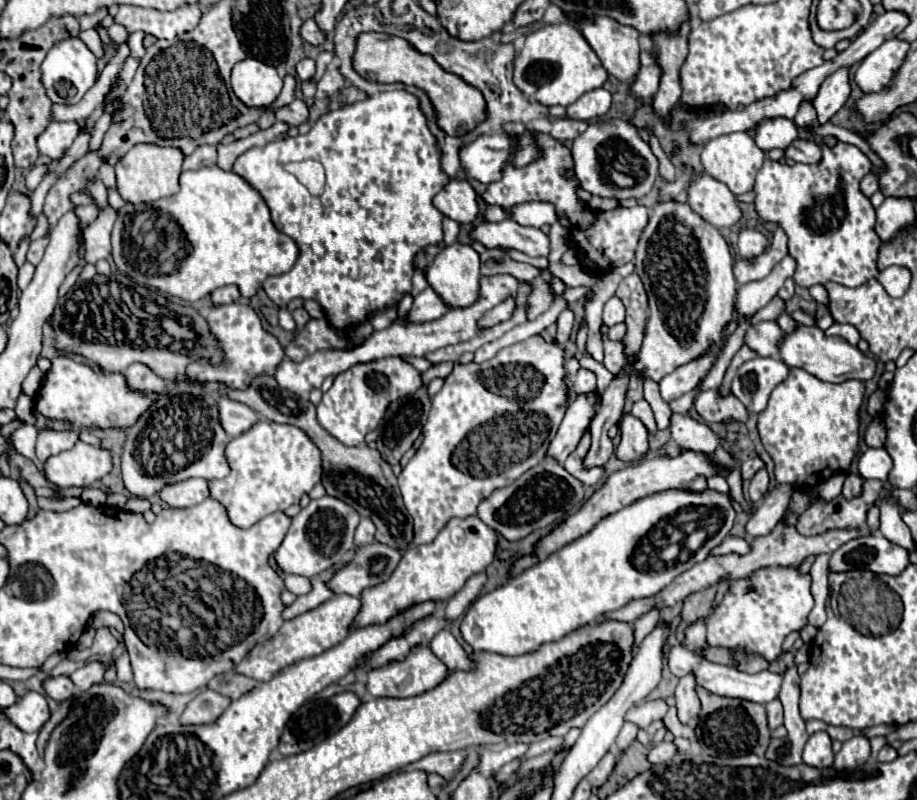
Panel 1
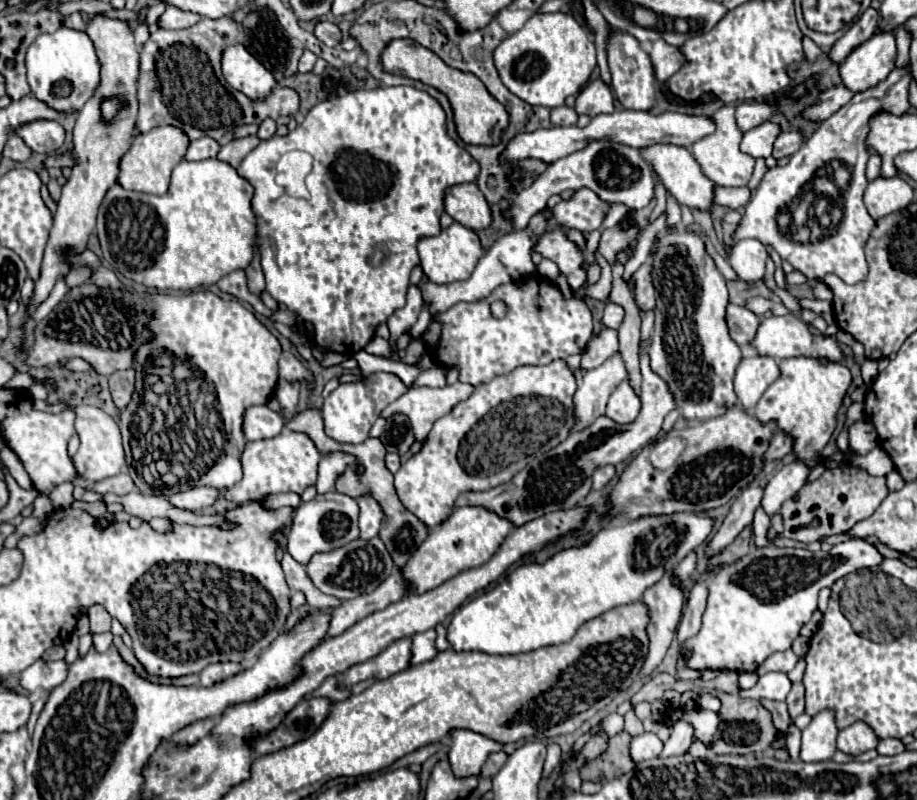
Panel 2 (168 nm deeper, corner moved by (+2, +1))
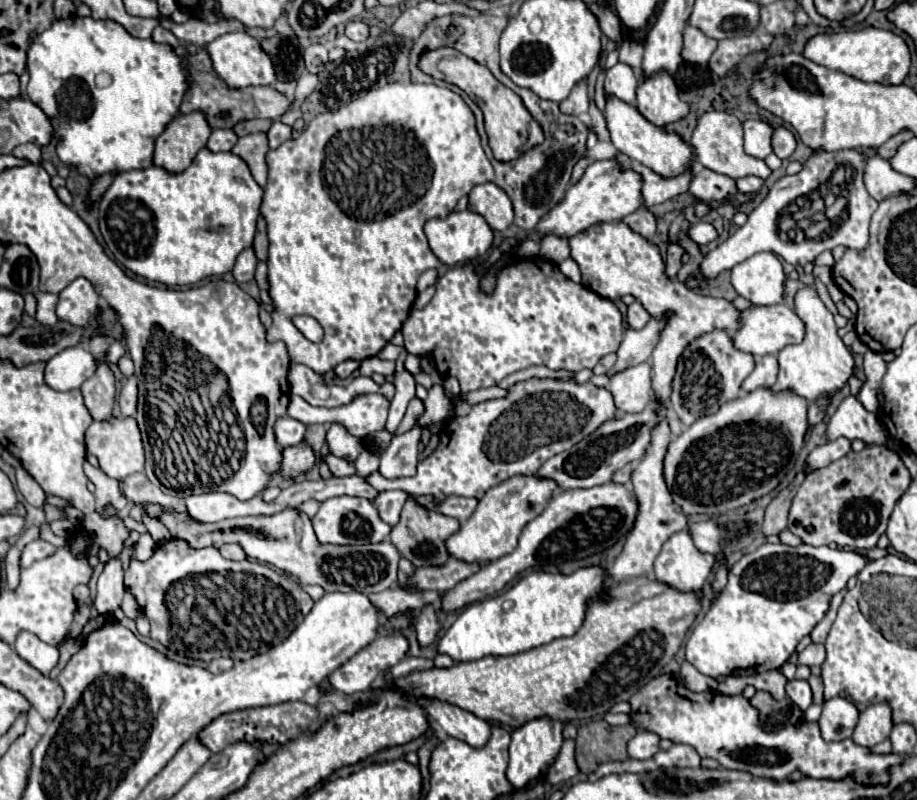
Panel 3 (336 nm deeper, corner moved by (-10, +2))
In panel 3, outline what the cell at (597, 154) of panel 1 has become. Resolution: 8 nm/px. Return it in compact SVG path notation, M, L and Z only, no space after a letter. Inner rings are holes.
M618 153L616 155L616 161L624 167L624 169L634 169L636 173L642 175L642 195L644 195L644 205L658 205L658 203L664 203L680 193L686 193L688 191L688 183L690 183L690 177L692 177L692 171L684 171L680 173L678 177L672 177L670 181L666 181L664 177L656 175L652 169L644 167L642 163L636 163L634 159L626 157L624 153Z

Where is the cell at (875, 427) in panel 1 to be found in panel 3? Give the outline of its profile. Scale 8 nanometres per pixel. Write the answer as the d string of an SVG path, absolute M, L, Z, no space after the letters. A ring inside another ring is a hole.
M848 395L840 403L836 413L830 417L826 437L828 441L848 437L848 439L862 439L868 445L886 445L888 431L880 423L878 415L866 411L864 405L854 395Z

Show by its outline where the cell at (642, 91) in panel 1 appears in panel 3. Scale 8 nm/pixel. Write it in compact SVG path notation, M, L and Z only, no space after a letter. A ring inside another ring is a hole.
M688 25L684 29L684 51L682 51L682 59L688 63L698 63L698 65L706 65L708 59L712 57L712 51L716 51L716 39L708 39L708 35L704 35L704 31L700 31L698 27Z

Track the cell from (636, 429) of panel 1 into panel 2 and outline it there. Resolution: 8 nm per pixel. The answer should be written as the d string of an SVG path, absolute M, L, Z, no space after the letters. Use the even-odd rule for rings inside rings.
M624 380L610 396L606 416L612 418L616 424L632 424L640 414L640 398L634 394L628 380Z

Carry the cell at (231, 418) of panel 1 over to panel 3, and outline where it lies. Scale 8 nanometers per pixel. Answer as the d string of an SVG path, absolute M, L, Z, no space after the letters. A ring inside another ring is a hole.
M280 417L276 421L276 441L282 447L292 447L292 445L300 445L304 441L306 435L306 425L292 419L292 417Z

